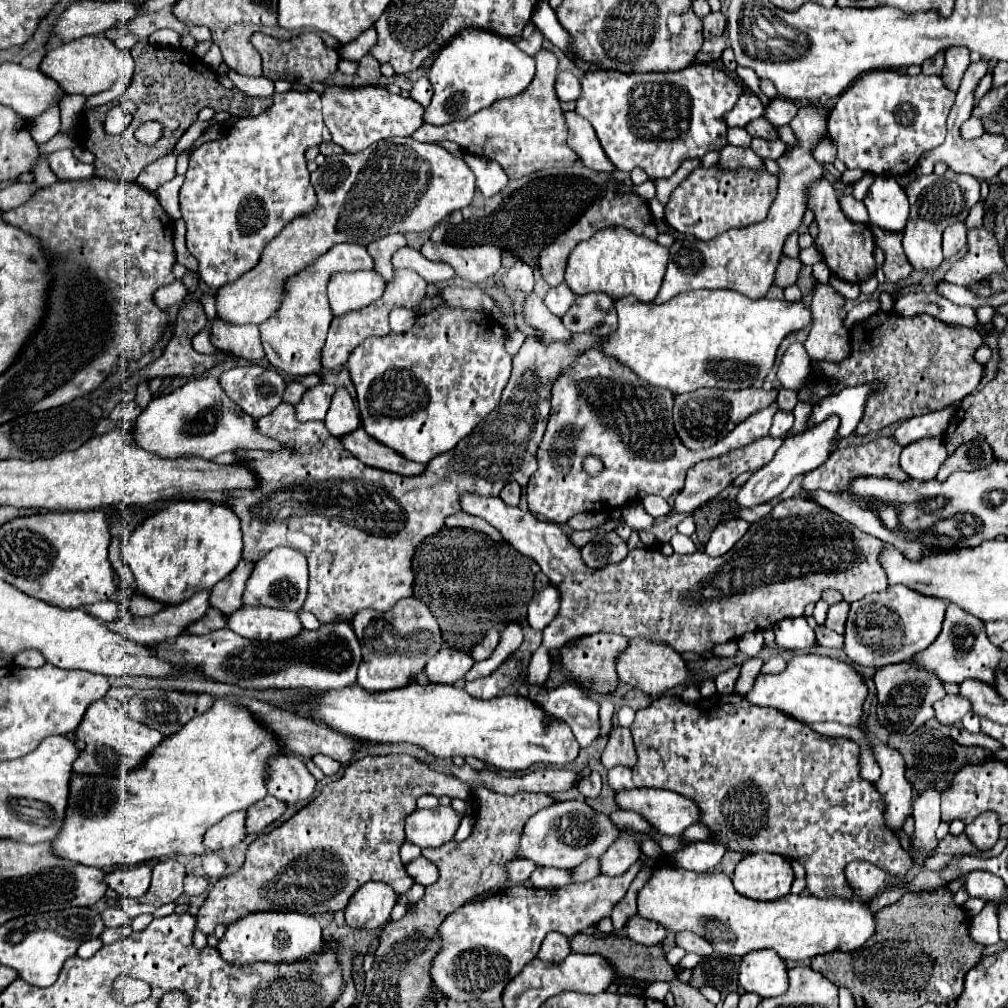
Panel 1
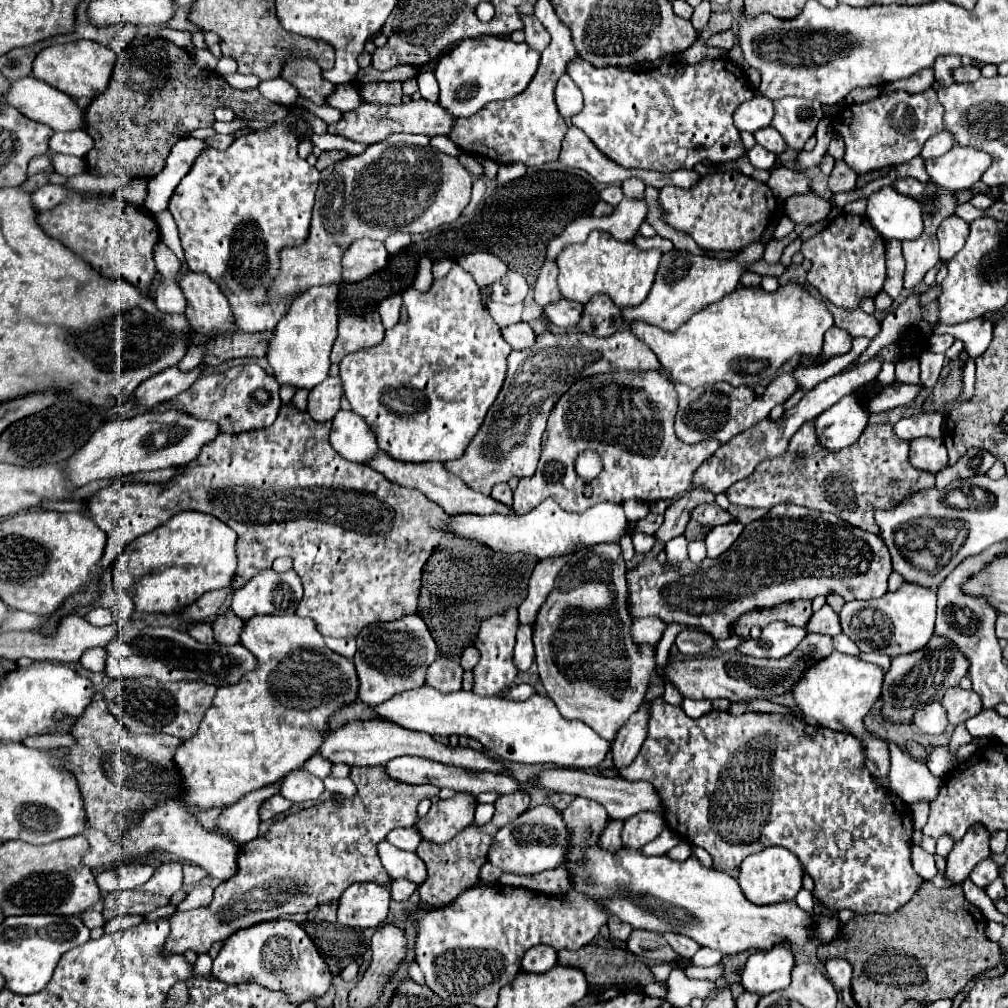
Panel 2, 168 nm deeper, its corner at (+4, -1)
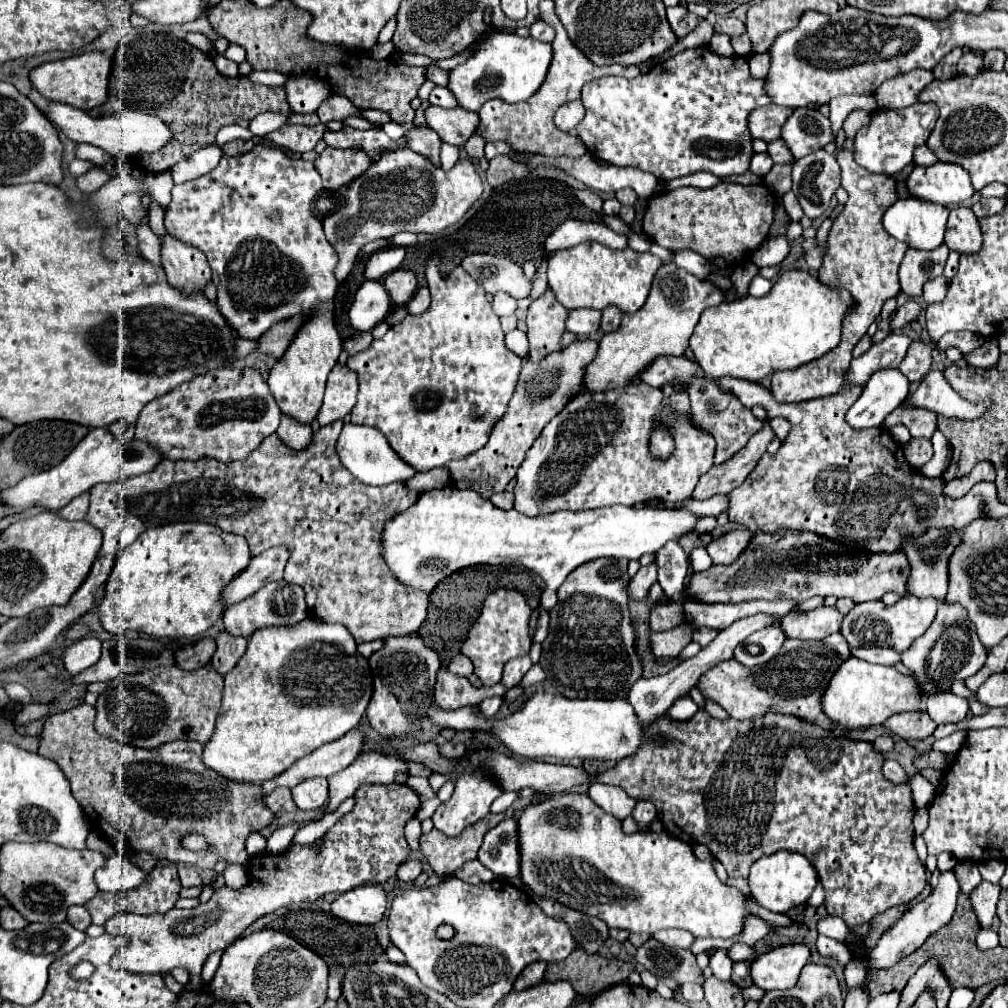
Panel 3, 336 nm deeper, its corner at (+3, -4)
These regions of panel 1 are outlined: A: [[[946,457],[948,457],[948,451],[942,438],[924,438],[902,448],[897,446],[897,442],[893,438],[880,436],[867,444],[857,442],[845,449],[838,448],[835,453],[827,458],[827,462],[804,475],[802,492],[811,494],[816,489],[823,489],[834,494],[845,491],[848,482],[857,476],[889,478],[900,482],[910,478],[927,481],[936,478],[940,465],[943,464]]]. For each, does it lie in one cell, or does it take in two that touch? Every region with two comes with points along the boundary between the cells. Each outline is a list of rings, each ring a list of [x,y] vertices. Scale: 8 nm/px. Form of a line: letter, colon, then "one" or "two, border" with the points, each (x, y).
A: two, border (902, 448), (899, 453), (899, 465), (909, 478)

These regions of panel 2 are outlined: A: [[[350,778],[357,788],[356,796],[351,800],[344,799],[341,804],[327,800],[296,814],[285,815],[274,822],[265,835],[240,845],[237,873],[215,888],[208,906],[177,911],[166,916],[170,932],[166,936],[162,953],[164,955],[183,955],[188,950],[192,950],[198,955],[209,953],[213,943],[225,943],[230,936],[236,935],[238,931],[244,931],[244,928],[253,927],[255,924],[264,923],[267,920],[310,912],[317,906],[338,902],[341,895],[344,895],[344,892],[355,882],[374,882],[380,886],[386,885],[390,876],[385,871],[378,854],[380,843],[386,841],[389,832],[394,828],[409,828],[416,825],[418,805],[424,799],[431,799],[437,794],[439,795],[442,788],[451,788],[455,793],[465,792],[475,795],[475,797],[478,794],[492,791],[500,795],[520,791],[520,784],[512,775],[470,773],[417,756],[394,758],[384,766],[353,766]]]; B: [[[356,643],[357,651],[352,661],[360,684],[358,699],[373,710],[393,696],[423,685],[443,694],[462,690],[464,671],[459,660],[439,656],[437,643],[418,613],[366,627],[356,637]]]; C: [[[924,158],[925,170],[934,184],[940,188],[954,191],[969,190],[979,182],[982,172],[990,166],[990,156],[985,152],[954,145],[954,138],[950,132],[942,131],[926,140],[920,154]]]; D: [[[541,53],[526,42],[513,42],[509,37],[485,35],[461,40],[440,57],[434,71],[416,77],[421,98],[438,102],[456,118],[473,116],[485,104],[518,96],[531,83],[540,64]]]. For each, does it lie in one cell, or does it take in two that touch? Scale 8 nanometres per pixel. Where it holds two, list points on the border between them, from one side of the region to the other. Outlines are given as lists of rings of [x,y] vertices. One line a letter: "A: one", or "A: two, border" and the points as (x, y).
A: two, border (384, 766), (384, 772), (390, 778), (414, 784), (433, 783), (440, 788)
B: two, border (438, 655), (425, 671), (426, 684)
C: two, border (953, 144), (941, 155), (925, 160)
D: two, border (434, 71), (433, 75), (439, 89), (438, 101)

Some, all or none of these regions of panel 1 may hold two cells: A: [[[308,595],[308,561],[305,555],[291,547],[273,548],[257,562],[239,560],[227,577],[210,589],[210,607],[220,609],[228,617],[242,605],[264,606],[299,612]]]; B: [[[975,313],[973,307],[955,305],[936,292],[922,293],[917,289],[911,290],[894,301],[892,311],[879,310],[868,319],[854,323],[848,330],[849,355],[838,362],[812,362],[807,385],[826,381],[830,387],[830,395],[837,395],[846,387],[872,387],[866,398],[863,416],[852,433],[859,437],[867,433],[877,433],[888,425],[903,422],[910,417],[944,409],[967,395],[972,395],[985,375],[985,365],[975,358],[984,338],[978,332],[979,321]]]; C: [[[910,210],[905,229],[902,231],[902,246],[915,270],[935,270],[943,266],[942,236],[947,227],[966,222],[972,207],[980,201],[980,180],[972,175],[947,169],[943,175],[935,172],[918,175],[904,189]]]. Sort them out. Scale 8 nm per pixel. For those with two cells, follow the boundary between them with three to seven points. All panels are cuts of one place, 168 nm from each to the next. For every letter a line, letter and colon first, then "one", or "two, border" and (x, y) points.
A: two, border (254, 562), (242, 593), (242, 601), (244, 603)
B: two, border (892, 311), (911, 318), (920, 313), (930, 314), (947, 322), (977, 330)
C: one

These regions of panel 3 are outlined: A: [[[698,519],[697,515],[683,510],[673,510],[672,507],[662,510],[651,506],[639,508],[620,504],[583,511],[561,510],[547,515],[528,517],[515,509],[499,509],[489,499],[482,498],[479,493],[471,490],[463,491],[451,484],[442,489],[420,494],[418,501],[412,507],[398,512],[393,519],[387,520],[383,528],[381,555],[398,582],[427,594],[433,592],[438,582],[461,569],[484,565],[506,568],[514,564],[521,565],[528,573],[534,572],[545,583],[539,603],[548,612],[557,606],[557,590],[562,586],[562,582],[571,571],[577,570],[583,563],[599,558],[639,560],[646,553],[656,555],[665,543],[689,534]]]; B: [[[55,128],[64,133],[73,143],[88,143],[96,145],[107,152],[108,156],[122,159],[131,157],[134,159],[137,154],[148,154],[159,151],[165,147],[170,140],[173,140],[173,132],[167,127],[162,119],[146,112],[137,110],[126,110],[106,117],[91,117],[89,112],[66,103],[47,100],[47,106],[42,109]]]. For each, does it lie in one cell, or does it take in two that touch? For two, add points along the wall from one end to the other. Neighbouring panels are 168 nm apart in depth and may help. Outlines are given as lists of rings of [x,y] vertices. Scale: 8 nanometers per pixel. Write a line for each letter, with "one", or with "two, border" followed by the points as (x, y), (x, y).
A: one
B: one

